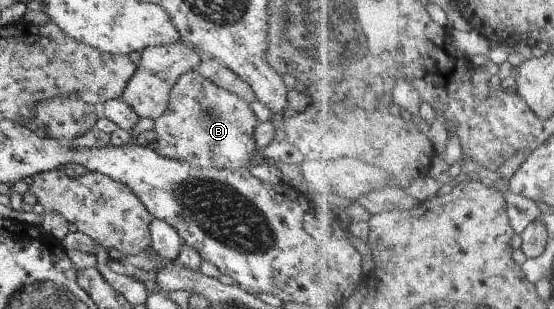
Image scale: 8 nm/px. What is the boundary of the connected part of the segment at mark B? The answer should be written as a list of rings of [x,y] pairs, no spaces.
[[[195,69],[185,72],[176,79],[171,86],[165,111],[153,122],[156,135],[153,149],[163,157],[186,161],[189,166],[203,169],[231,167],[247,172],[252,155],[259,152],[254,142],[254,129],[258,120],[249,109],[248,103],[216,86],[209,79],[199,75]]]

